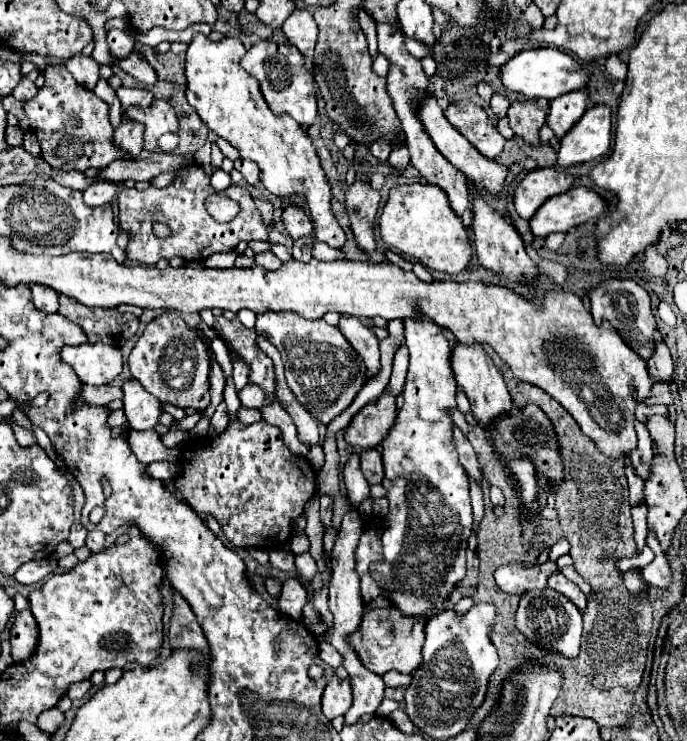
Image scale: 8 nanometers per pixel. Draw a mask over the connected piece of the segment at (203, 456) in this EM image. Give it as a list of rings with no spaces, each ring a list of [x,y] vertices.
[[[238,420],[230,422],[228,428],[212,438],[188,438],[182,444],[182,476],[176,478],[176,490],[182,494],[186,504],[200,514],[200,516],[214,516],[226,534],[228,542],[236,548],[262,548],[272,550],[280,548],[288,542],[292,534],[292,522],[294,518],[302,516],[304,504],[312,498],[316,492],[316,470],[312,464],[302,456],[292,454],[284,442],[282,432],[276,426],[270,426],[268,422],[256,422],[256,424],[242,424]]]

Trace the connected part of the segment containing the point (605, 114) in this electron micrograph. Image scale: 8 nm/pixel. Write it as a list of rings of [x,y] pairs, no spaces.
[[[592,106],[584,116],[560,138],[558,164],[568,168],[604,156],[610,150],[612,120],[608,106]]]

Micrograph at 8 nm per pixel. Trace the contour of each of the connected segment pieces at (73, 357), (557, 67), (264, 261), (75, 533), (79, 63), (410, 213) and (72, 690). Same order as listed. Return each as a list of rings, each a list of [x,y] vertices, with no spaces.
[[[82,344],[64,346],[60,360],[76,372],[82,384],[104,386],[110,384],[122,372],[122,354],[116,346],[104,344]]]
[[[532,48],[532,50],[522,50],[516,56],[512,56],[506,64],[502,64],[500,70],[500,84],[508,92],[518,92],[526,100],[554,100],[566,92],[574,92],[584,88],[588,82],[586,70],[568,54],[564,54],[558,48]]]
[[[270,250],[256,254],[254,260],[256,260],[256,264],[260,264],[260,266],[264,266],[264,268],[268,268],[268,270],[276,270],[276,268],[282,266],[282,262],[280,262],[280,260],[270,252]]]
[[[74,522],[72,528],[70,528],[70,534],[68,534],[66,542],[68,542],[72,548],[80,548],[80,546],[84,546],[86,534],[88,534],[88,530],[86,530],[80,522]]]
[[[76,54],[65,64],[67,70],[88,90],[94,90],[98,82],[100,64],[94,62],[90,56],[84,54]]]
[[[416,182],[410,186],[394,186],[390,190],[378,226],[382,240],[390,248],[412,256],[416,262],[424,264],[430,270],[458,274],[470,262],[472,246],[468,240],[468,232],[462,220],[452,212],[452,208],[448,208],[448,202],[444,200],[444,190],[432,184]]]
[[[82,680],[82,682],[76,682],[76,684],[70,684],[70,688],[68,688],[68,698],[70,700],[74,700],[74,698],[82,698],[88,690],[92,688],[92,682],[90,680]]]

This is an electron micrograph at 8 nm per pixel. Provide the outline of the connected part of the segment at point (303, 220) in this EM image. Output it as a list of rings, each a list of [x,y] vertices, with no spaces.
[[[298,206],[284,208],[282,222],[284,222],[284,228],[288,230],[288,236],[292,240],[298,240],[302,236],[310,236],[312,234],[312,220]]]

